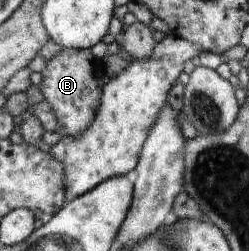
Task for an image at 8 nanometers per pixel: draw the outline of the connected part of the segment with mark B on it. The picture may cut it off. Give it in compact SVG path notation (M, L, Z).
M65 48L47 64L42 74L43 83L39 87L44 98L54 107L61 126L61 137L81 136L83 132L87 132L100 106L101 90L107 81L101 59L93 56L90 48Z

